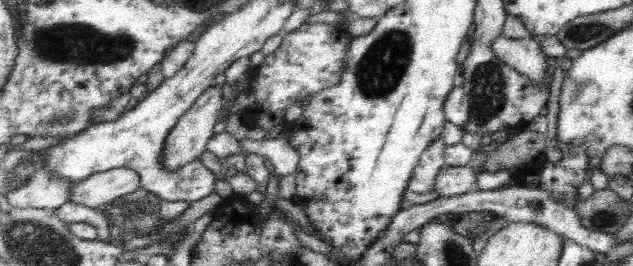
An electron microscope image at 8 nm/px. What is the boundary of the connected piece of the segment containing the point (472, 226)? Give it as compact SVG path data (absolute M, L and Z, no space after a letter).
M491 211L454 213L454 218L448 226L452 228L452 232L464 236L468 242L473 243L476 237L486 233L500 217L501 215Z

